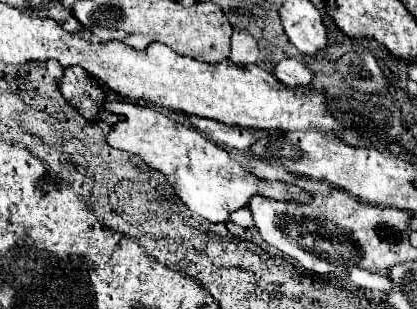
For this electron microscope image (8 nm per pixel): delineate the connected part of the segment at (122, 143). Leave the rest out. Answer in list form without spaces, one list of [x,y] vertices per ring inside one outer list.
[[[117,99],[117,113],[121,113],[125,119],[113,125],[113,129],[105,135],[105,143],[113,149],[129,151],[141,157],[151,169],[159,171],[167,179],[175,195],[185,207],[189,207],[189,211],[211,223],[227,221],[231,211],[245,207],[247,201],[257,193],[280,201],[293,198],[301,203],[309,203],[312,199],[308,192],[298,186],[286,184],[285,188],[285,184],[280,181],[257,179],[235,159],[231,159],[225,149],[205,139],[197,129],[175,123],[159,111]]]

